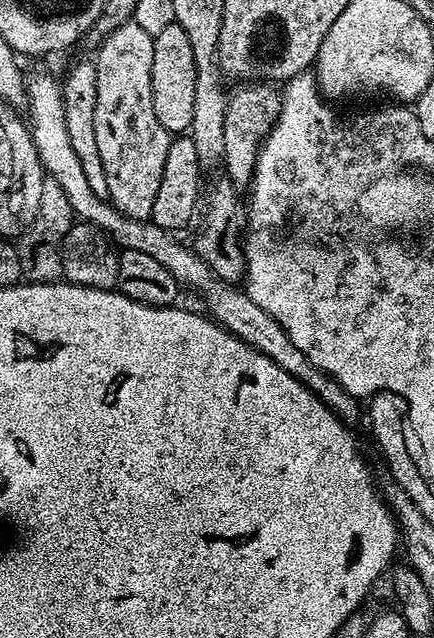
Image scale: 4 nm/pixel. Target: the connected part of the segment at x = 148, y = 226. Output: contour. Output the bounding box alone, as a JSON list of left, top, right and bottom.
[25,76,359,422]

